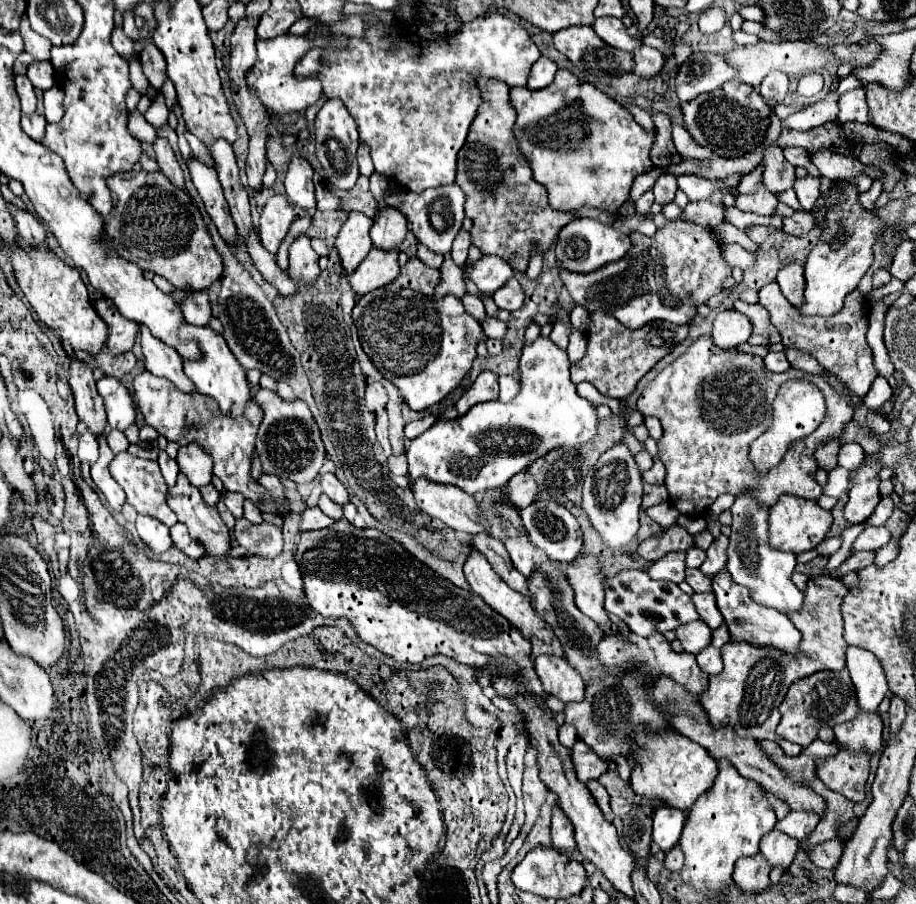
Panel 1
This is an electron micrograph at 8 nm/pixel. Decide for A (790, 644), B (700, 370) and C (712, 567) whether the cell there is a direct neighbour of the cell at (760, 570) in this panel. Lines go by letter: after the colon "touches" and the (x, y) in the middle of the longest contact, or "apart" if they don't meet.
A: touches (751, 594)
B: touches (753, 496)
C: touches (726, 552)

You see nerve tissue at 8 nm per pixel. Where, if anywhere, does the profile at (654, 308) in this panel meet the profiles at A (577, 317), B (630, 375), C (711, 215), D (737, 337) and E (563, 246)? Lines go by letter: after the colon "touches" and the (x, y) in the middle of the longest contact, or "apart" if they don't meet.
A: touches (582, 307)
B: touches (637, 327)
C: touches (696, 223)
D: apart
E: touches (599, 267)

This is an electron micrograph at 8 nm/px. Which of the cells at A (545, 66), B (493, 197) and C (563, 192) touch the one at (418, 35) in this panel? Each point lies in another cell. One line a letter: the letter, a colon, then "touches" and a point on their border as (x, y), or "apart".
A: touches (530, 70)
B: touches (476, 114)
C: touches (517, 85)

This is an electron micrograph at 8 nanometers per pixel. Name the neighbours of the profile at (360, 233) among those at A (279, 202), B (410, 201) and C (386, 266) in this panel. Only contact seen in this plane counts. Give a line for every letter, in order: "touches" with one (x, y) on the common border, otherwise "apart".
A: apart
B: apart
C: touches (361, 261)

